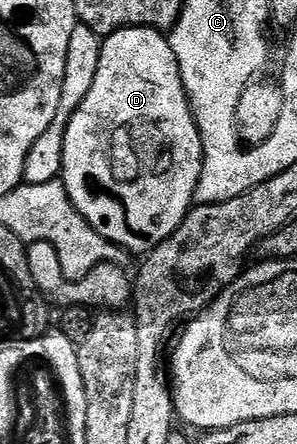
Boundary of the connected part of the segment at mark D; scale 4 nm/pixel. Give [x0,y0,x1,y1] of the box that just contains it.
[60,27,202,257]

